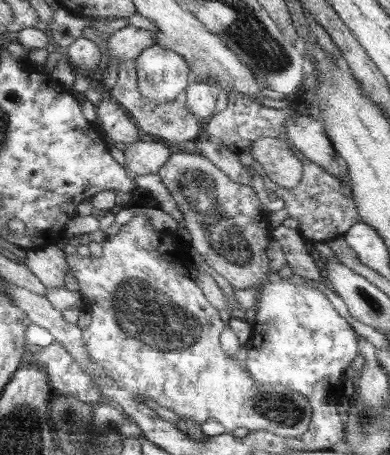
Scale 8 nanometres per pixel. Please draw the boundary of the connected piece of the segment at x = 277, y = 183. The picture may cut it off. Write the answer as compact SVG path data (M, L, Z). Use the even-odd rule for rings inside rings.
M263 137L253 143L252 152L255 160L261 165L261 171L267 174L275 188L294 188L302 182L302 159L286 141Z

